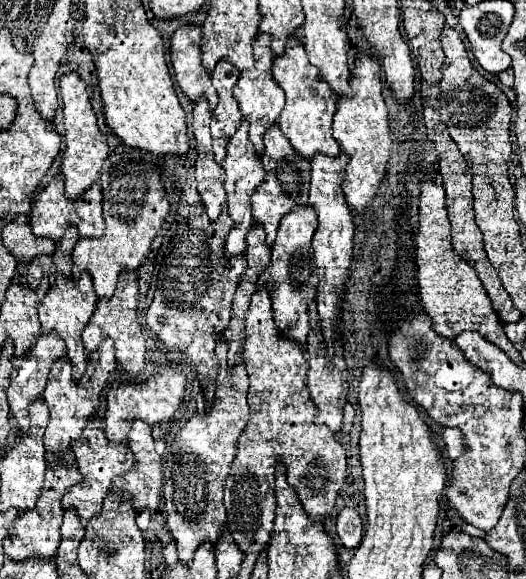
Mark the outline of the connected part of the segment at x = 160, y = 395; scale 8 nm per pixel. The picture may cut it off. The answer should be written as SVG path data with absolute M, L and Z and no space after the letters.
M161 370L153 374L143 384L119 382L113 384L107 392L107 414L105 414L105 436L109 442L127 444L127 434L135 420L143 420L149 426L165 426L173 420L175 412L181 408L185 394L185 376L177 370Z

